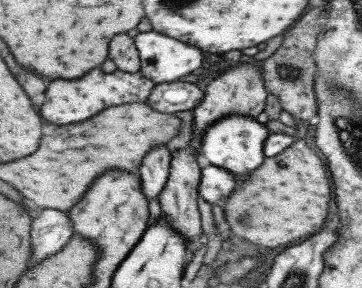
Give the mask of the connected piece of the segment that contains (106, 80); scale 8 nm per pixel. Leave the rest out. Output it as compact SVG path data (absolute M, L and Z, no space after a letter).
M91 69L89 73L85 73L83 77L79 77L75 81L63 81L63 79L51 81L49 87L45 89L45 101L39 107L39 115L43 119L47 119L49 123L55 123L55 125L85 121L91 115L95 115L95 113L103 111L105 107L111 107L111 105L145 102L153 86L154 83L143 77L140 72L121 73L121 71L113 71L113 73L101 73L99 69Z

